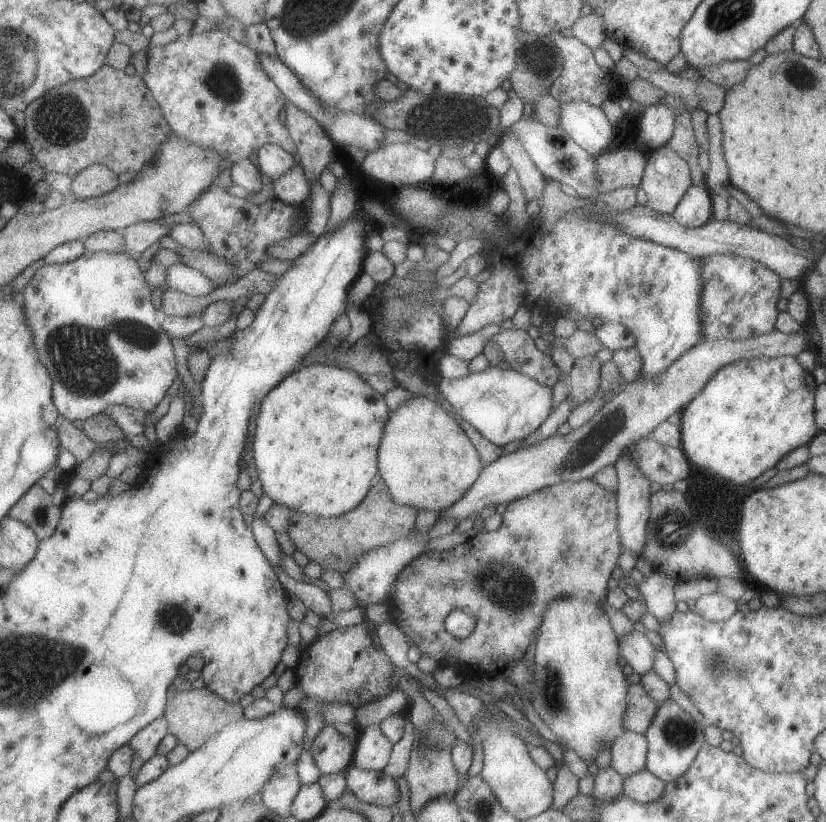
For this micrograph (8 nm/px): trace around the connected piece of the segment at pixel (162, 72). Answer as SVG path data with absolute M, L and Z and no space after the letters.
M212 30L181 35L167 46L151 48L148 52L148 69L143 77L162 106L172 134L195 142L201 148L217 150L221 158L230 161L239 157L247 158L267 144L279 145L291 154L298 154L297 144L287 125L281 120L281 112L288 104L286 94L283 94L278 83L267 74L259 55L233 36L229 36L228 32Z

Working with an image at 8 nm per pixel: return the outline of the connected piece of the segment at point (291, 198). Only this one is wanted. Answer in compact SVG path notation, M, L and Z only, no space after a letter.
M301 165L277 178L273 189L276 197L291 206L303 206L305 200L312 196L311 184L307 182Z

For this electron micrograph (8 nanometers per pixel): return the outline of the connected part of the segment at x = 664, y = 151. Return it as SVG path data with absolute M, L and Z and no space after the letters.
M660 146L646 156L640 187L647 198L646 207L657 214L671 214L691 185L687 163L675 151Z

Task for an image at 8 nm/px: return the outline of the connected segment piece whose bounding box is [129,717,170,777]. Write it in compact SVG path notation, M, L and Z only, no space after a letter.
M161 717L143 728L129 742L135 751L134 768L132 769L132 775L134 777L139 774L139 770L143 768L145 762L149 762L151 758L158 754L159 745L169 733L170 722L167 718Z

